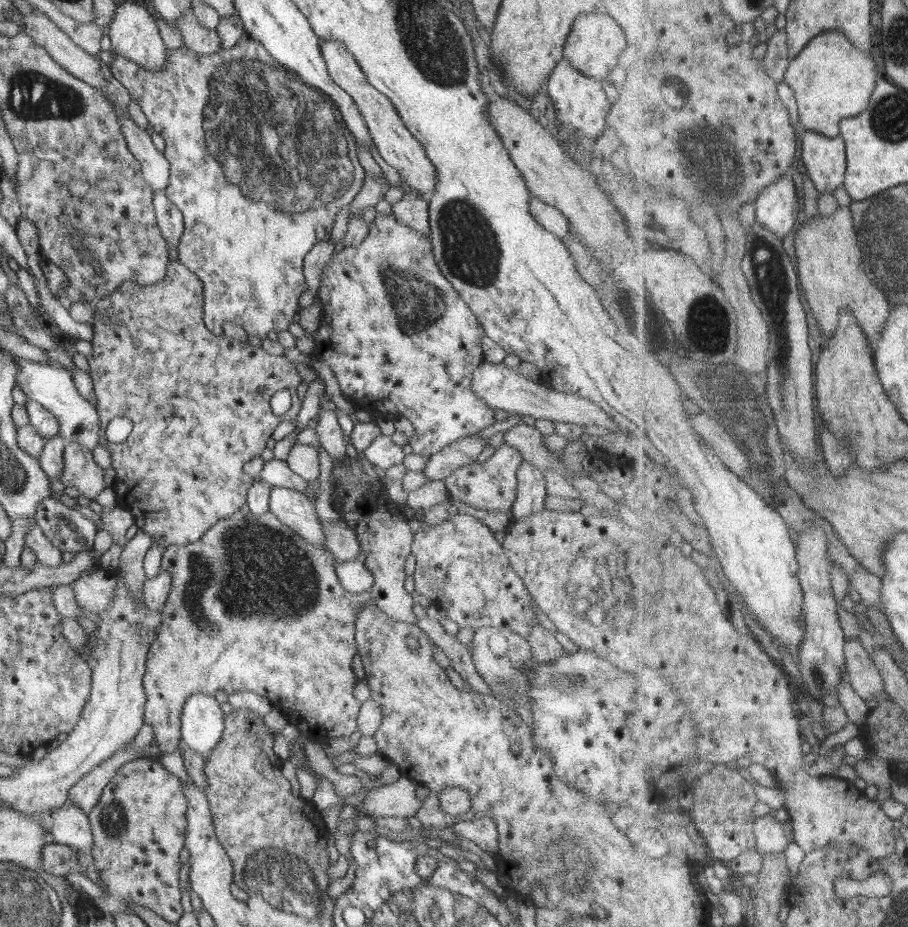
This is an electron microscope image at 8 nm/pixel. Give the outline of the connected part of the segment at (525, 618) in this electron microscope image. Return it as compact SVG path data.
M472 510L454 514L435 526L427 526L425 521L416 522L414 525L411 554L416 558L413 574L416 592L430 598L437 605L441 605L448 618L457 622L460 627L473 627L474 629L487 626L507 626L516 634L521 634L526 638L534 625L540 625L534 614L532 597L526 590L523 580L510 566L500 536L488 525L482 523L482 520L475 517Z

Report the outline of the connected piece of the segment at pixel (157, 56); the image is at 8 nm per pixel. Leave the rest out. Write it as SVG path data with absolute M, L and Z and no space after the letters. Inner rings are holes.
M136 3L119 4L113 19L109 24L108 36L111 40L111 50L116 54L134 61L138 66L149 71L159 71L166 64L167 48L158 33L157 18L148 12L146 7Z

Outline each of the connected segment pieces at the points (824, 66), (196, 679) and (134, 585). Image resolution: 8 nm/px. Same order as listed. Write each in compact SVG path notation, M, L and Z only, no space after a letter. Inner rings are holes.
M844 32L822 33L793 59L786 82L796 91L800 121L804 129L812 129L829 137L843 134L843 120L858 116L870 108L878 84L878 62L867 50L862 50Z
M270 510L264 514L241 513L238 511L224 519L215 522L195 543L187 545L170 545L165 547L161 559L161 569L170 573L172 584L167 603L163 606L162 622L155 634L147 652L144 686L146 695L145 722L154 729L154 744L160 755L167 756L176 752L181 739L181 715L187 698L192 694L215 695L218 690L226 694L236 694L242 690L249 690L266 696L273 705L283 709L288 716L289 722L298 728L302 735L308 739L325 746L337 738L348 738L357 730L357 716L361 703L352 695L353 688L357 684L354 670L351 667L352 660L357 653L355 641L355 616L357 612L370 600L369 592L346 591L340 584L335 571L336 560L333 554L324 546L314 546L306 542L302 537L278 520L278 517Z
M138 530L133 538L126 542L119 558L119 568L123 582L132 591L135 602L141 602L145 582L144 555L152 544L152 538L148 533Z

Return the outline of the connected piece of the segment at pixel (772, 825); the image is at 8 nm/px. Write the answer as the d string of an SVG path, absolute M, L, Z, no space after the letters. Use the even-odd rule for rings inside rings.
M766 815L758 818L755 825L759 849L763 853L786 852L792 844L792 838L788 836L785 823L780 822L776 816Z

